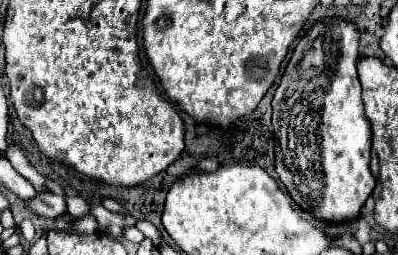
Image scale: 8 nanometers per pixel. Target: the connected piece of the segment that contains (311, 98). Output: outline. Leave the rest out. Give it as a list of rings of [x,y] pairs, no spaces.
[[[333,17],[315,23],[297,43],[273,97],[275,171],[299,209],[309,211],[331,225],[357,221],[361,207],[375,189],[375,177],[369,171],[371,125],[363,113],[361,85],[355,67],[357,49],[359,31],[353,23]]]

